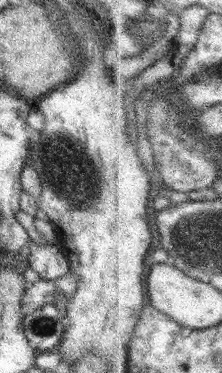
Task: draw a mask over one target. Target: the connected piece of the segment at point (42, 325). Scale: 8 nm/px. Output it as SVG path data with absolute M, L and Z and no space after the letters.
M47 303L31 314L27 314L22 323L25 337L31 346L44 352L56 349L62 342L64 333L62 318L59 309L53 303Z

